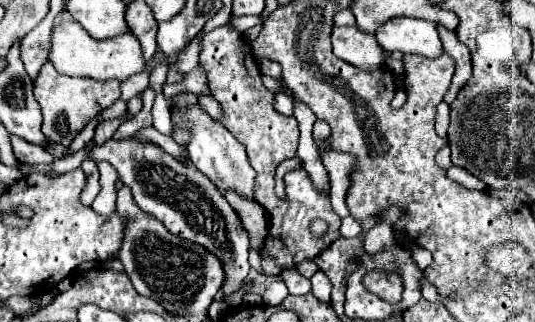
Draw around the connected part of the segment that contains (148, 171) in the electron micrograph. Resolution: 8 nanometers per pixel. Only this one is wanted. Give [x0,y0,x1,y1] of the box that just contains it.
[68,137,250,297]

